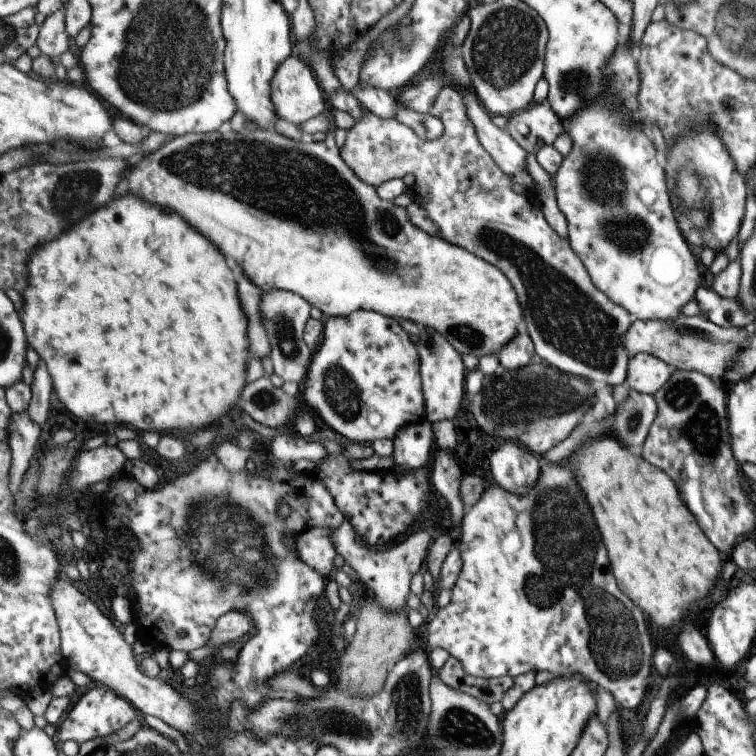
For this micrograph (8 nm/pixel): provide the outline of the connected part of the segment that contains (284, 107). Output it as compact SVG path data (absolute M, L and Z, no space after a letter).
M291 55L277 69L272 82L272 96L275 110L280 119L302 125L320 115L327 108L327 95L311 65L300 55Z

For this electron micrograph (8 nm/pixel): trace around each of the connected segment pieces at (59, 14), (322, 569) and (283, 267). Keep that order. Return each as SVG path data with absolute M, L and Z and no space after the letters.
M66 4L51 16L46 17L40 26L37 46L41 54L51 58L57 58L71 48L71 37L66 27Z
M307 528L298 539L298 549L303 562L311 565L323 578L331 576L335 568L337 549L332 539L334 528Z
M249 130L240 132L231 131L221 133L213 131L210 133L187 133L179 138L173 138L165 146L161 146L155 156L149 154L141 158L141 166L129 170L127 174L127 186L131 194L151 202L151 204L163 204L163 208L177 210L193 228L197 228L203 236L207 236L219 250L233 258L235 264L245 272L249 280L255 280L255 284L265 292L275 289L285 289L299 292L312 307L318 308L322 313L334 317L352 315L355 311L375 311L383 313L391 318L405 318L413 323L423 324L423 328L434 328L440 332L461 354L472 354L480 359L482 356L497 353L510 340L513 340L524 328L524 309L520 303L520 297L512 281L508 276L494 264L487 262L484 258L469 252L461 245L453 244L441 236L433 236L422 228L417 228L407 214L407 208L396 206L393 201L387 201L377 194L373 185L367 184L357 176L357 173L349 168L343 160L337 142L335 142L334 130L327 132L327 137L321 142L305 142L290 139L280 132L269 130Z

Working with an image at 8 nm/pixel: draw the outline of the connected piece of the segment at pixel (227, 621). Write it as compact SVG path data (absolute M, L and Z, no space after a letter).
M232 610L222 617L216 619L215 630L212 632L212 638L207 645L212 645L211 648L201 647L191 651L191 660L200 663L205 660L211 653L215 653L221 644L239 640L241 636L245 636L247 632L251 632L254 620L252 614L248 610Z

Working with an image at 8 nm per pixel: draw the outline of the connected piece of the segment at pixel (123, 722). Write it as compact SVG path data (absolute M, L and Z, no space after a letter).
M91 684L88 690L73 708L69 711L68 717L60 725L58 736L60 742L74 740L79 745L95 740L95 738L105 738L113 732L121 730L123 726L127 726L131 720L140 719L141 715L136 708L115 691L97 684Z

